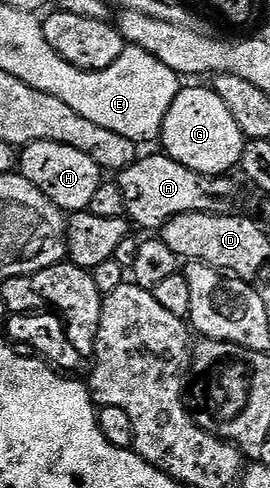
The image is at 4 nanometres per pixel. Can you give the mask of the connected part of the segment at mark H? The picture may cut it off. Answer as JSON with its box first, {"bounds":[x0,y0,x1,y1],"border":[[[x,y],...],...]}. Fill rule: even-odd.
{"bounds":[18,140,102,214],"border":[[[48,140],[34,141],[19,149],[18,172],[38,186],[38,190],[42,190],[42,194],[46,194],[46,198],[50,198],[50,202],[54,202],[54,206],[58,206],[65,214],[87,212],[94,193],[102,183],[101,168],[90,154],[84,154],[62,142]]]}

